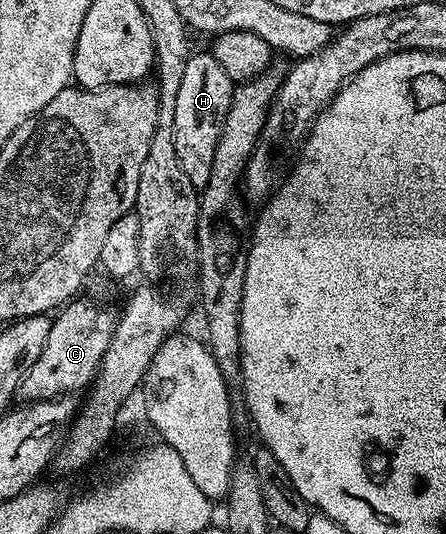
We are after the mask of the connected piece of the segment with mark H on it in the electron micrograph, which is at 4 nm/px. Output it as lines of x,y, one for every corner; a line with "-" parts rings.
197,51
186,62
186,74
182,74
182,86
178,90
178,102
174,102
174,150
178,150
178,162
182,162
186,178
190,178
197,190
203,190
210,182
214,150
230,110
233,87
232,79
226,70
222,70
222,66
218,66
211,51

